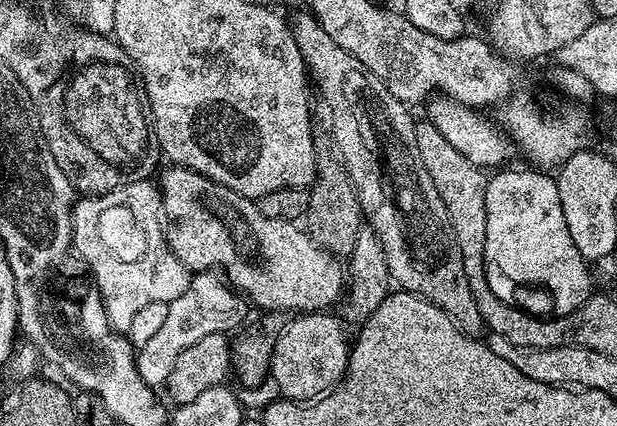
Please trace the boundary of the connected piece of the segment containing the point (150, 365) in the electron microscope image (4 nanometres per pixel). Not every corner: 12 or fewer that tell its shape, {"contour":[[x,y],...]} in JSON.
{"contour":[[216,272],[169,302],[163,328],[136,350],[143,383],[164,386],[175,359],[228,334],[246,302]]}

